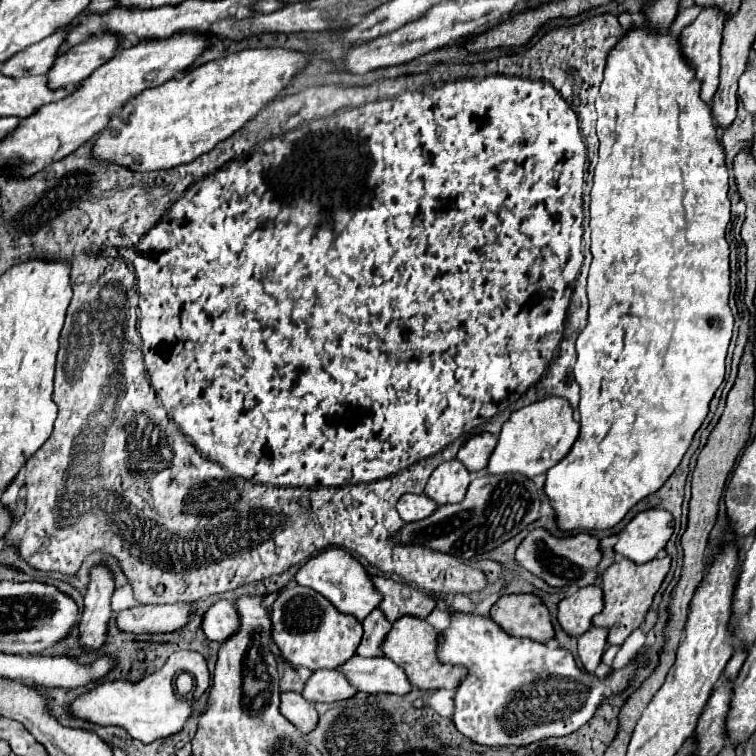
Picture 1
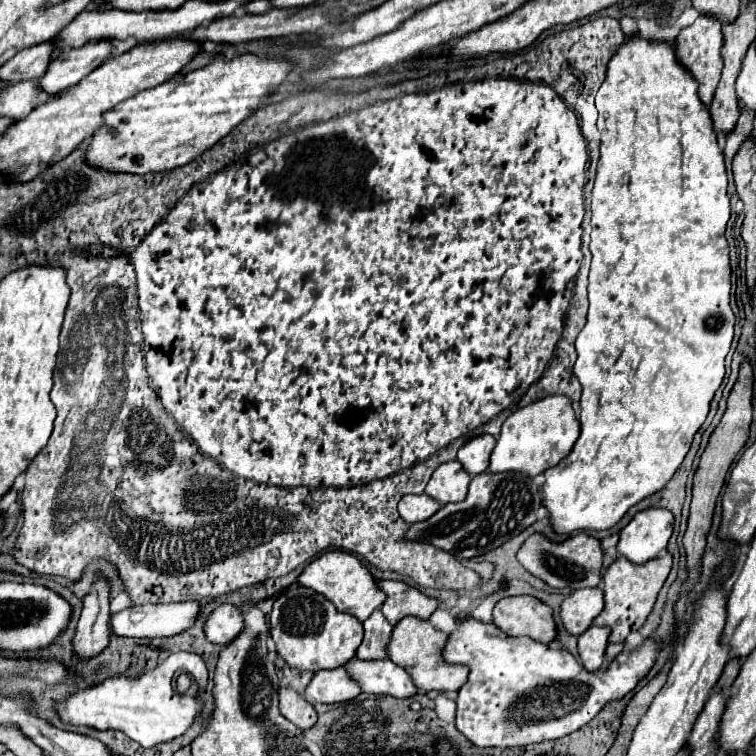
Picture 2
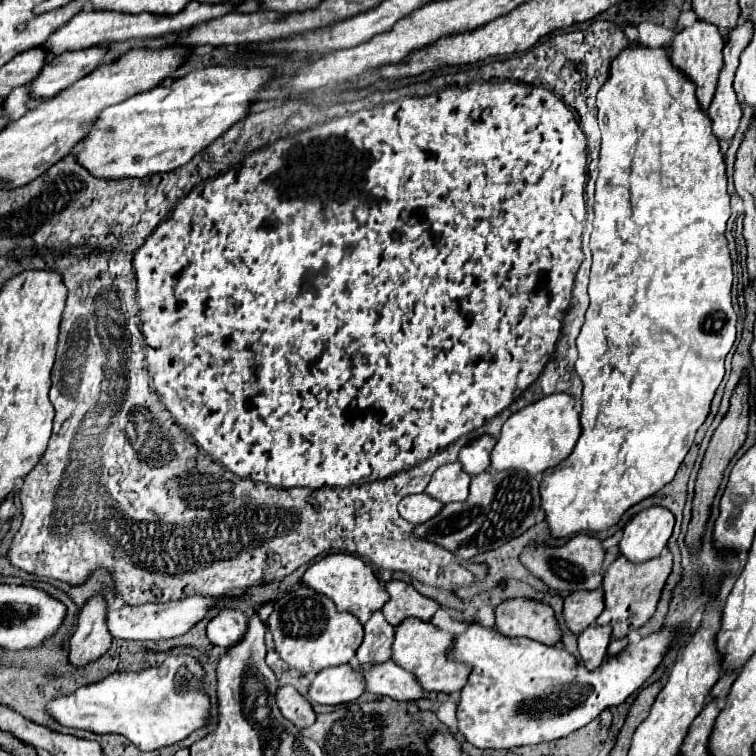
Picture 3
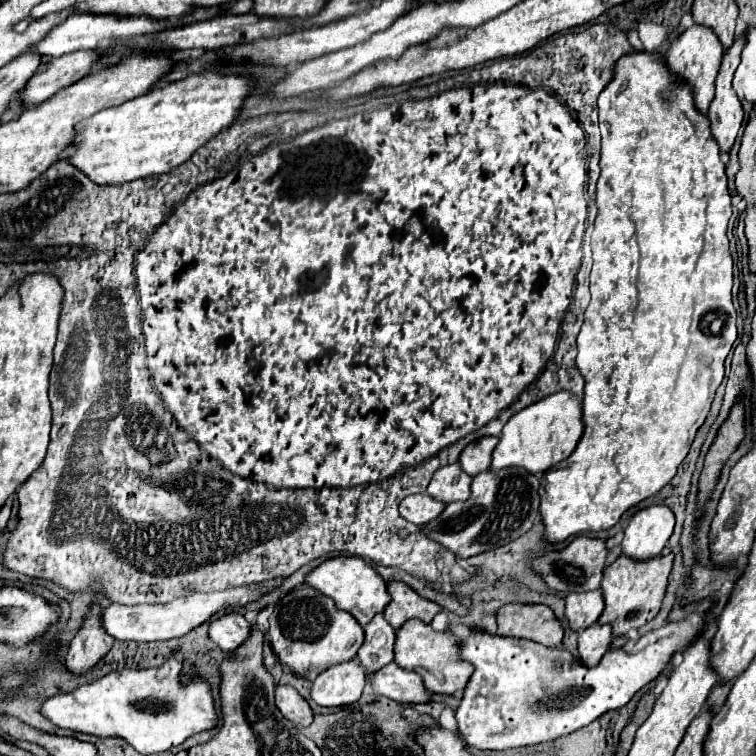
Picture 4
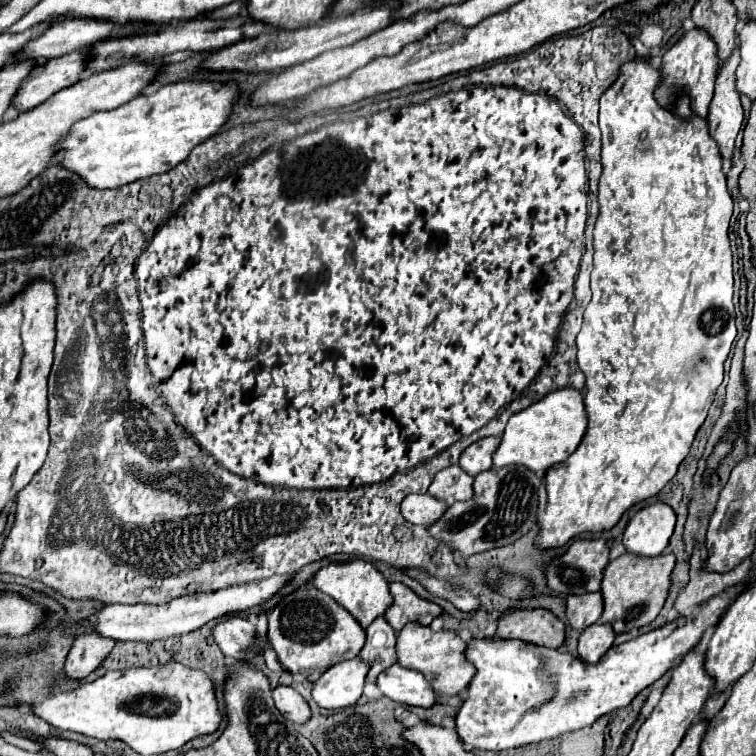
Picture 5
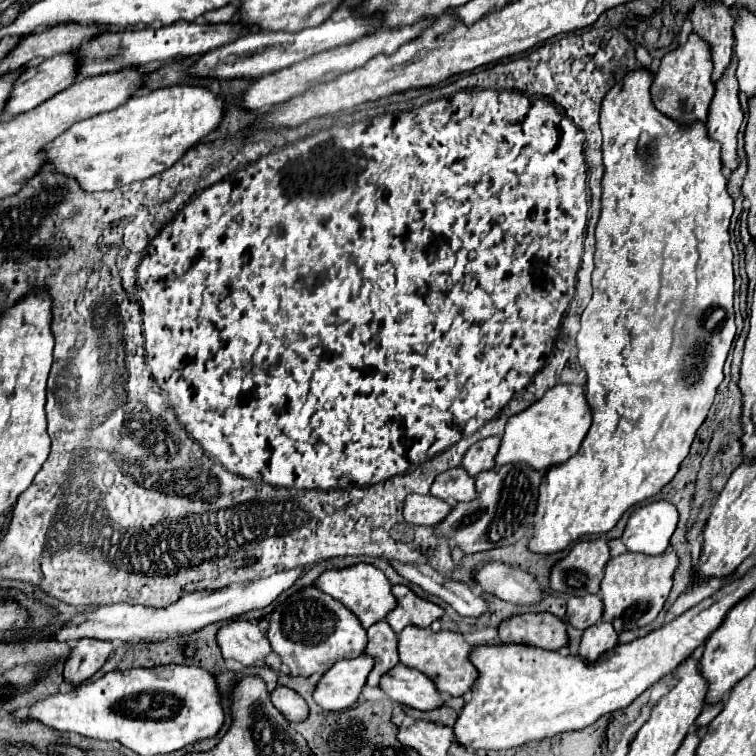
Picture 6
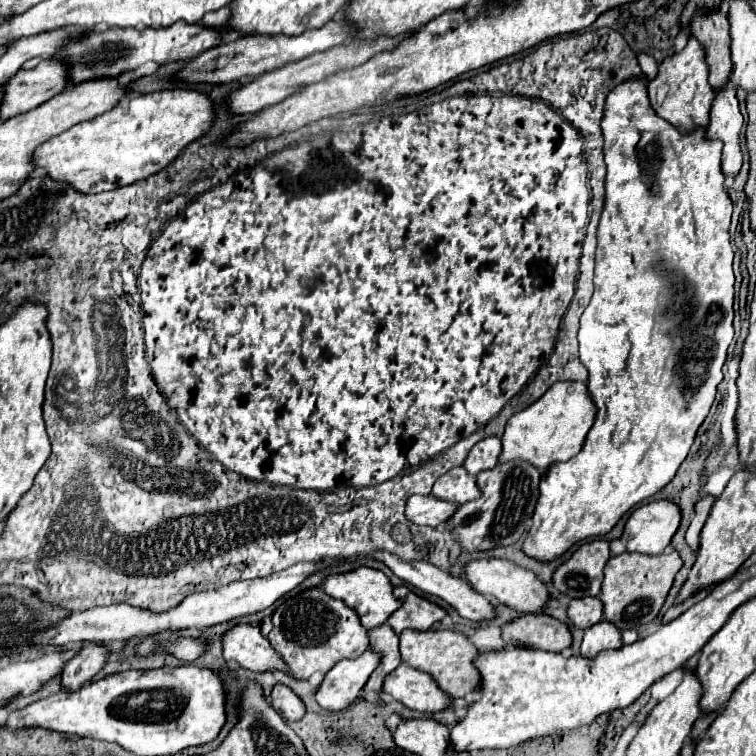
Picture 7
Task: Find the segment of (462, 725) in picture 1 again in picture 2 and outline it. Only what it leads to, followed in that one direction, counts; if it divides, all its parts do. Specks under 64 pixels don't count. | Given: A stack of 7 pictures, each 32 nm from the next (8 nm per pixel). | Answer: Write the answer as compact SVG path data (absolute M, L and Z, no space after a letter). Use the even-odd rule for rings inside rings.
M472 616L456 620L456 630L448 634L446 648L442 648L444 662L450 664L464 664L470 668L466 684L458 690L456 698L456 728L476 746L482 748L512 748L512 746L528 746L544 740L554 740L568 736L588 724L604 704L622 698L628 694L636 682L650 670L654 664L658 644L652 640L646 640L638 650L630 654L630 658L618 666L612 662L604 674L594 674L582 668L576 658L564 650L564 648L548 648L546 644L540 644L532 638L510 638L500 628L496 628L492 622L482 622Z

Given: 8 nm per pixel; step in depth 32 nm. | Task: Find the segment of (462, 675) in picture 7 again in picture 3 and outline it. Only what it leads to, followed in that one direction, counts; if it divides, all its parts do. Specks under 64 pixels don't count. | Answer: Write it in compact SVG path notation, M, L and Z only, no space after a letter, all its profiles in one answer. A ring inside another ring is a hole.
M406 618L396 626L396 636L392 644L392 662L406 668L408 672L414 672L416 680L420 680L420 686L426 688L426 692L444 692L444 694L460 692L470 676L470 666L450 662L446 658L450 642L452 634L434 628L430 622L418 618Z

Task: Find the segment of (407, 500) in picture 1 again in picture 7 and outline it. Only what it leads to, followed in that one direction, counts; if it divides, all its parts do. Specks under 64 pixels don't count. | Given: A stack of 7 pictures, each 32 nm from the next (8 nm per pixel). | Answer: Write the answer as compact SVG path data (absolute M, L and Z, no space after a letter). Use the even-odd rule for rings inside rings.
M414 494L406 502L406 518L418 526L440 526L454 514L456 508L456 504L440 498Z

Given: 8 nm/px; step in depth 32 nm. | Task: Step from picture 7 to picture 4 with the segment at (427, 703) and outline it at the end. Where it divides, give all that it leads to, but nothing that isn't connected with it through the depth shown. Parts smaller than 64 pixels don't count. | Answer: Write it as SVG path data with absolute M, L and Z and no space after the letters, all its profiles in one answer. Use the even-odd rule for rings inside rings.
M386 664L380 668L380 672L368 676L368 682L376 694L402 704L418 704L430 700L430 692L424 688L420 676L400 668L398 664Z

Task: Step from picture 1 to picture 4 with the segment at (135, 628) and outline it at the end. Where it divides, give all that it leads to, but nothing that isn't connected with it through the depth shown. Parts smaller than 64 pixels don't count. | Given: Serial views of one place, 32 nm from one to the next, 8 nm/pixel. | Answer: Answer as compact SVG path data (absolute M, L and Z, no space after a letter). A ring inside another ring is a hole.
M270 580L270 582L262 582L258 586L242 586L242 588L232 588L232 590L224 590L224 592L212 592L212 594L194 592L190 596L176 598L166 604L138 604L138 606L112 604L104 610L102 624L104 624L106 632L118 640L134 640L134 642L170 640L170 638L188 634L192 628L200 626L216 612L226 612L230 606L248 604L248 602L256 600L260 594L272 590L274 586L276 586L276 580Z

